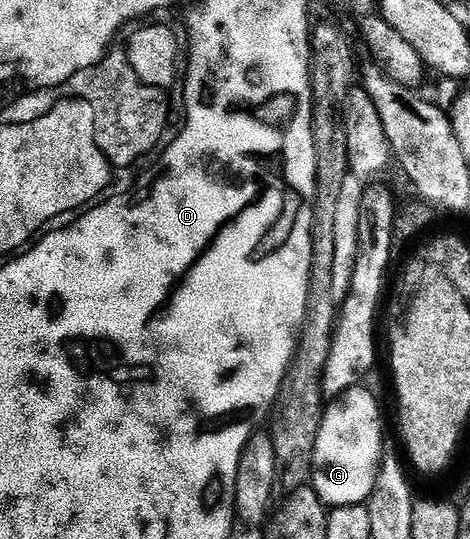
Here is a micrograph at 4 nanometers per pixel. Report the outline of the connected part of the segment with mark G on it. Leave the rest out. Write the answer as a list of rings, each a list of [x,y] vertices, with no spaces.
[[[360,384],[334,399],[322,413],[311,481],[325,506],[332,508],[366,503],[374,488],[384,448],[381,410],[371,391]]]

